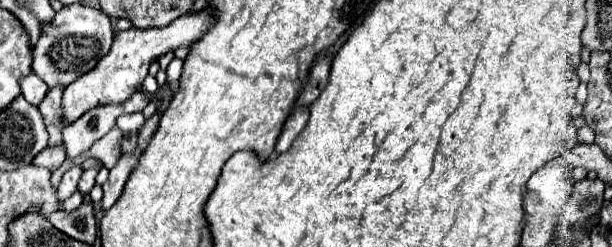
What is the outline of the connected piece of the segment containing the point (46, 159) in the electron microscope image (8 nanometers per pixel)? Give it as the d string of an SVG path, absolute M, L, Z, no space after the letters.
M61 142L61 144L57 144L57 146L47 146L43 152L39 152L37 156L35 156L35 164L37 166L45 166L45 168L49 168L51 172L55 172L61 164L63 164L63 160L67 158L67 154L65 154L65 144Z

